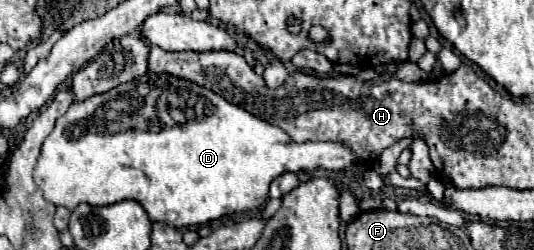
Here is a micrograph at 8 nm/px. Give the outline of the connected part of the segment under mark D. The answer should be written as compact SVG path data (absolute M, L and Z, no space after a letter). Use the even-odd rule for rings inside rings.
M140 81L118 85L110 93L94 95L84 103L74 101L66 115L56 121L56 127L42 143L40 157L34 167L34 183L42 189L46 201L72 209L78 203L102 207L124 199L134 199L146 209L152 221L162 221L172 227L188 227L202 225L230 213L262 207L268 199L270 183L284 173L312 173L316 169L334 173L346 169L364 171L364 167L352 159L348 147L340 147L340 143L294 143L284 129L270 125L268 121L244 111L242 107L192 81L180 81L180 93L188 91L208 99L214 107L212 113L204 115L202 109L188 109L184 107L180 95L174 99L168 91L164 91L162 95L168 97L168 111L176 121L176 127L152 129L152 121L144 119L142 115L142 93L138 93L140 109L132 107L134 91L138 91L136 83L140 85ZM170 215L176 215L176 219L170 221Z

